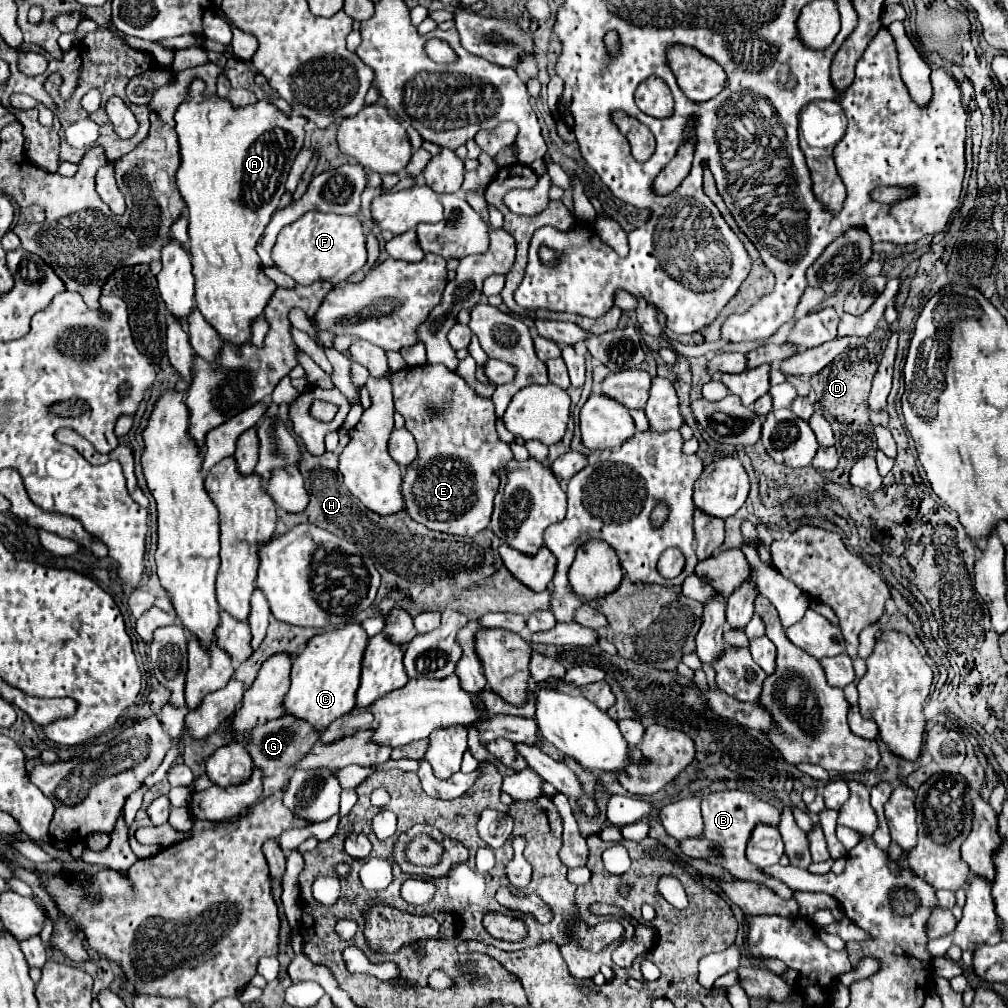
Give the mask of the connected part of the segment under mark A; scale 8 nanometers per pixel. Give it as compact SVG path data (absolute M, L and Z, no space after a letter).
M197 80L191 84L187 100L175 114L177 134L181 144L181 168L177 170L179 192L189 208L189 254L195 276L195 300L197 310L217 330L221 342L243 346L251 342L251 324L263 314L273 292L275 282L263 274L255 244L259 242L265 226L277 210L279 198L285 192L285 180L293 158L299 154L305 140L307 118L293 114L285 118L269 102L257 102L245 108L229 106L229 100L203 96L205 82Z

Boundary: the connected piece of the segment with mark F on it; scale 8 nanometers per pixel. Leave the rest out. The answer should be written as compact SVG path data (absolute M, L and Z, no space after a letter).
M323 212L303 214L299 220L281 230L273 248L273 260L281 272L291 276L301 286L309 286L317 280L341 284L367 262L363 224L357 216L337 216Z

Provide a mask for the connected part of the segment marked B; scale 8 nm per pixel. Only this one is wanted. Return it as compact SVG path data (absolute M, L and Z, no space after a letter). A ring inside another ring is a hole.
M731 788L731 790L713 792L713 794L703 796L701 812L703 812L703 834L699 838L685 838L685 840L679 842L683 856L707 860L709 864L727 870L733 878L761 882L767 888L771 888L777 896L781 896L783 900L793 898L795 890L791 890L785 882L781 882L777 878L771 878L769 874L763 874L763 870L759 866L751 864L745 856L745 848L747 848L747 842L749 842L751 832L753 832L755 826L767 824L767 826L779 828L779 822L781 822L781 810L779 808L775 808L773 804L757 798L751 792ZM713 850L717 850L717 852L713 852Z

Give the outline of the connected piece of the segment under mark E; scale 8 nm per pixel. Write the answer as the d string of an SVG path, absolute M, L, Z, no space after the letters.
M423 364L415 368L405 368L391 374L393 402L395 410L405 418L405 428L415 436L419 446L419 456L403 478L403 498L405 512L429 530L473 536L489 526L493 512L493 498L499 490L499 470L503 470L511 460L513 452L509 444L501 442L495 430L493 402L481 398L457 372L447 370L441 364Z

